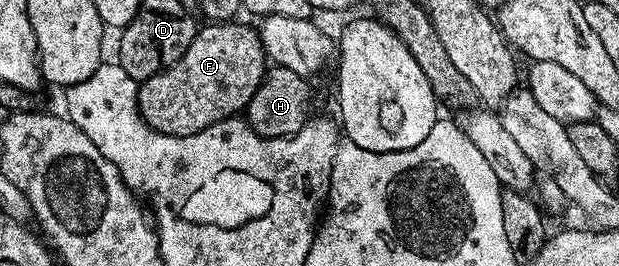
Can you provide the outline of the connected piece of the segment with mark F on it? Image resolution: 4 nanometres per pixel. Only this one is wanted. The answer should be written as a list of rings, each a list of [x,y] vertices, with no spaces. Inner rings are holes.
[[[241,22],[205,23],[174,66],[154,74],[137,87],[136,105],[149,128],[167,136],[189,136],[247,109],[250,98],[264,80],[268,59],[259,31]]]

